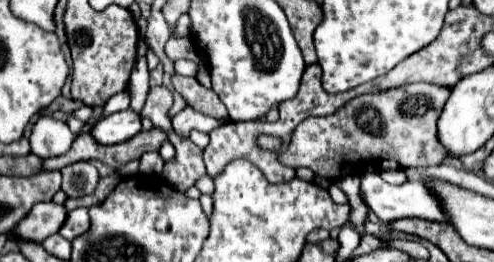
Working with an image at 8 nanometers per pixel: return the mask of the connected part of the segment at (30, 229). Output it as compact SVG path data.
M53 201L49 203L37 203L25 219L17 223L17 235L29 241L41 243L49 235L55 235L59 227L67 219L67 209L63 205L57 205Z

